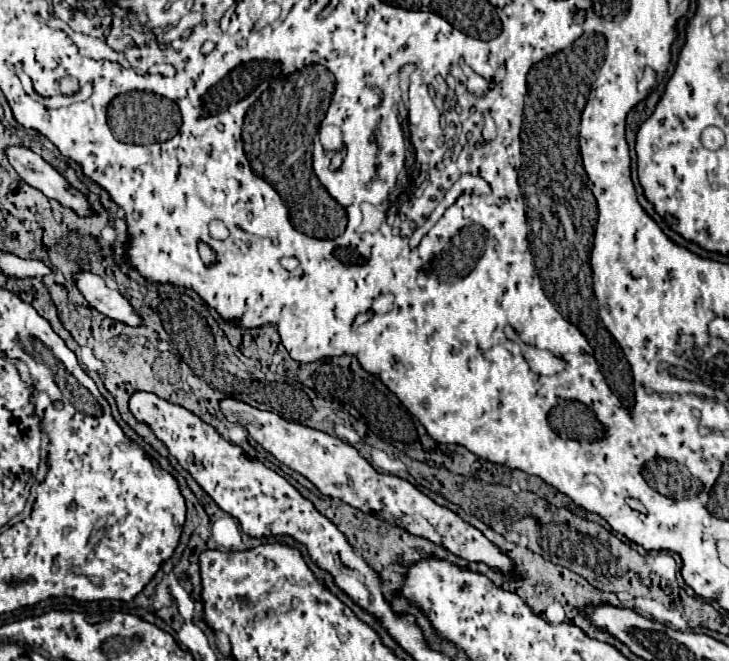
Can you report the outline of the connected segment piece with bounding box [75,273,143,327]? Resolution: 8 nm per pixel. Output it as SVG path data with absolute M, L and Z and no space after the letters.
M77 273L77 287L85 295L91 307L95 307L99 313L121 321L129 327L141 327L143 319L133 309L133 305L119 293L105 285L105 281L99 275L93 273Z

